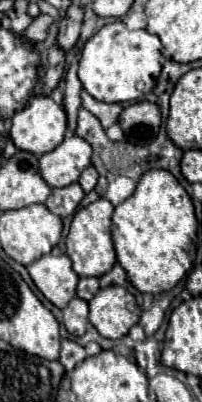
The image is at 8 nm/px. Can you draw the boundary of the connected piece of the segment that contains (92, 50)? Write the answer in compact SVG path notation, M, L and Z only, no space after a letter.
M122 21L104 25L82 49L78 77L84 89L104 103L132 103L152 91L160 75L162 43L156 35L140 29L130 31Z

